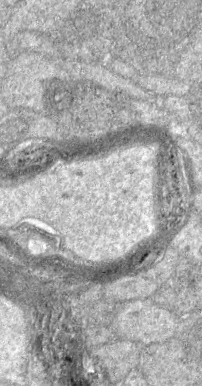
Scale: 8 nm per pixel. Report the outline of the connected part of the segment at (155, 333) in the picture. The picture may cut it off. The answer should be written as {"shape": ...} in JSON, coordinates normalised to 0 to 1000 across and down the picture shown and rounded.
{"shape":[[[713,772],[713,775],[658,775],[658,777],[639,777],[639,780],[614,780],[604,785],[584,788],[569,816],[564,816],[545,842],[520,842],[520,845],[550,845],[550,850],[559,852],[559,858],[574,868],[574,876],[629,878],[629,881],[683,889],[693,896],[723,896],[723,894],[757,891],[757,889],[802,889],[856,873],[871,873],[881,834],[886,834],[886,819],[876,819],[847,801],[837,801],[827,795],[802,795],[802,793],[772,788],[748,772]]]}

